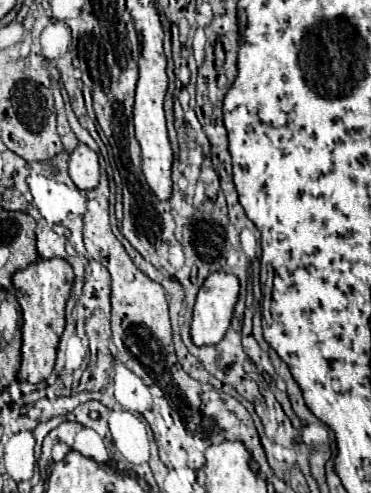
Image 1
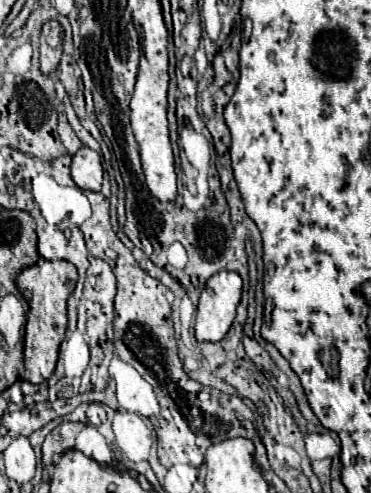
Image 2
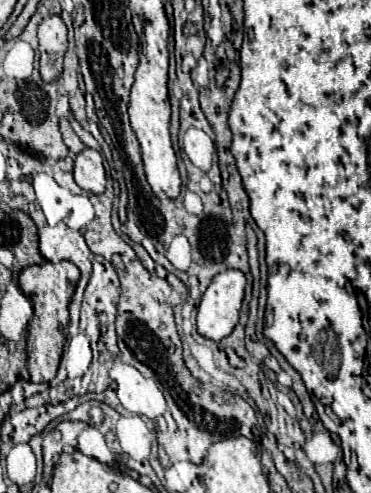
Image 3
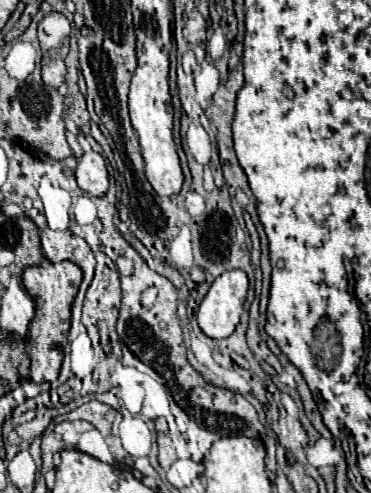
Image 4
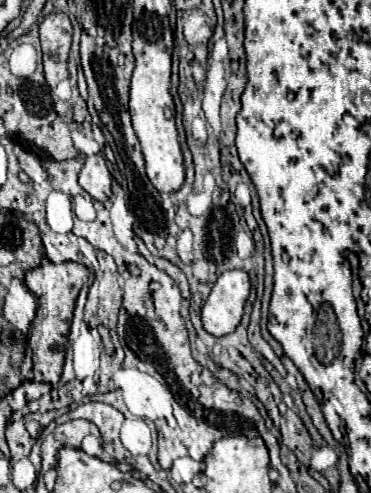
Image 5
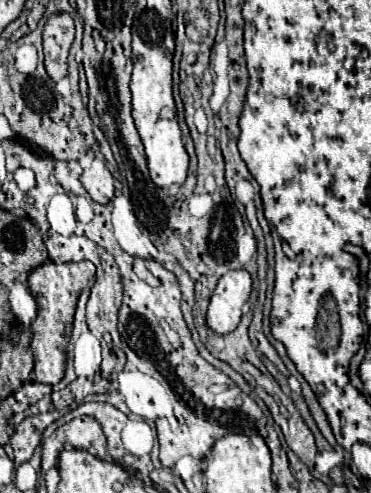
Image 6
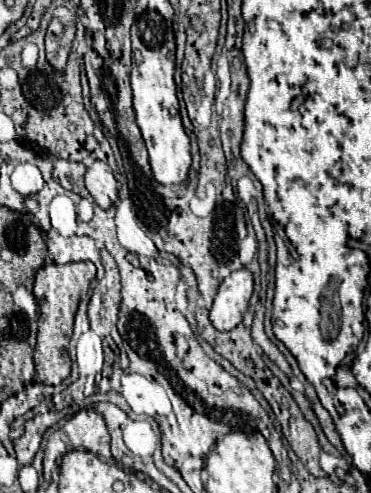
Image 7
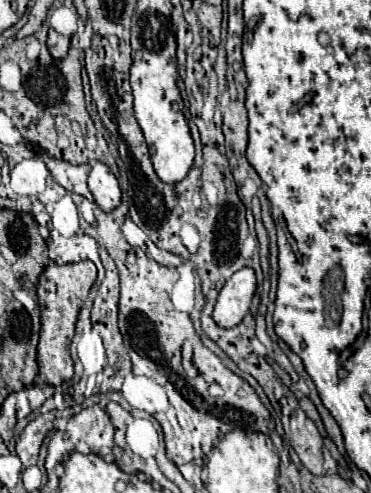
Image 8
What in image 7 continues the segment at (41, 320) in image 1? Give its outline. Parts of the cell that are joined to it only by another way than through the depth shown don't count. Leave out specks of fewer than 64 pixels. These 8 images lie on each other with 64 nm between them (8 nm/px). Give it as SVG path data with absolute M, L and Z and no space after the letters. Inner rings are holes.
M46 262L34 280L34 296L40 306L40 320L36 348L34 348L34 362L39 382L56 386L70 376L70 356L68 356L68 342L72 338L72 324L78 310L78 302L82 294L88 292L90 282L96 276L96 266L92 262L76 262L58 266L54 262Z

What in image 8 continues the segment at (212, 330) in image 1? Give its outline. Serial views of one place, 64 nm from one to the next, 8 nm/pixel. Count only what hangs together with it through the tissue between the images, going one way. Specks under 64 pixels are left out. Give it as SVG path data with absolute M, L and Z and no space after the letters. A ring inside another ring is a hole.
M242 268L232 274L232 278L220 290L214 306L214 322L220 328L232 328L242 322L248 314L252 296L256 292L256 274L252 268Z

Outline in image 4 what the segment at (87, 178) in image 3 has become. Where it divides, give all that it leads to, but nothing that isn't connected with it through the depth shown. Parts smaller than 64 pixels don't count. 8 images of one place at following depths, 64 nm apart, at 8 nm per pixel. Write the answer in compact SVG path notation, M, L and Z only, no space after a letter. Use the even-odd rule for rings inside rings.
M96 152L84 154L78 160L76 182L90 196L102 198L108 192L108 170L106 170L104 158L100 154L96 154Z

